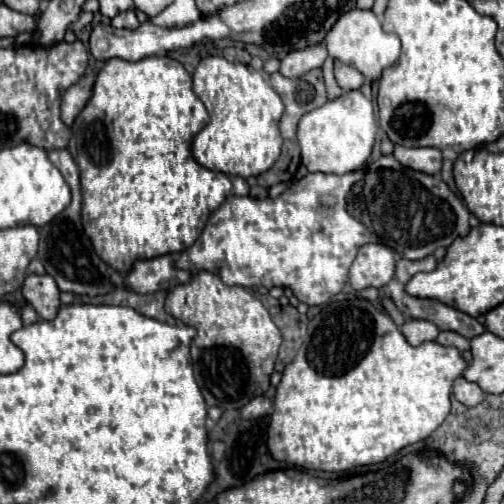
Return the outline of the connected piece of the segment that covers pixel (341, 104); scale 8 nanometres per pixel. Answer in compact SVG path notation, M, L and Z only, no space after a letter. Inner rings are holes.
M361 90L343 92L339 98L325 102L299 120L297 138L301 146L301 162L307 166L309 172L353 172L361 168L371 156L375 134L377 122L371 100L367 100Z

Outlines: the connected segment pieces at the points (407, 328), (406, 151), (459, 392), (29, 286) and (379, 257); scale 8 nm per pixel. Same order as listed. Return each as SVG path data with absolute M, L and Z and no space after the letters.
M411 320L403 324L401 332L411 346L419 346L423 342L435 340L439 334L439 328L435 324L429 324L427 320Z
M397 144L393 156L407 168L425 174L437 174L441 170L441 150L437 148L405 148Z
M461 376L453 382L453 396L465 406L477 406L483 400L483 390Z
M27 274L21 292L23 292L23 298L35 308L41 320L51 320L57 314L57 308L61 306L59 288L49 274L43 274L43 276Z
M365 244L359 248L357 258L349 270L349 284L355 290L363 290L367 286L381 288L385 286L395 268L395 254L391 248L383 244Z

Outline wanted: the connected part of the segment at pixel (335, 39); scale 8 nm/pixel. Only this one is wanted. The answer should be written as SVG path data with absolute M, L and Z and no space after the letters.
M355 8L353 12L345 12L345 16L341 16L341 20L337 20L337 24L329 30L329 36L325 36L325 48L329 56L357 68L365 76L365 84L371 84L381 78L385 68L395 64L395 60L399 58L401 42L395 34L387 34L381 28L381 22L371 10Z

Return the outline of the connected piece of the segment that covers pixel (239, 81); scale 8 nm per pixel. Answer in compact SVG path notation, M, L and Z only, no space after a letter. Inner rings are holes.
M207 56L193 72L193 90L209 112L209 124L193 140L195 160L227 176L259 176L269 170L281 154L279 118L283 102L269 80L247 64L227 62L223 56Z

